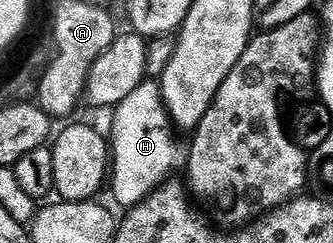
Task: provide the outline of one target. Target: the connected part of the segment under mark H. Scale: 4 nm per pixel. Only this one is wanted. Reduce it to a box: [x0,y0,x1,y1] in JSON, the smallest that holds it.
[110,81,185,209]

